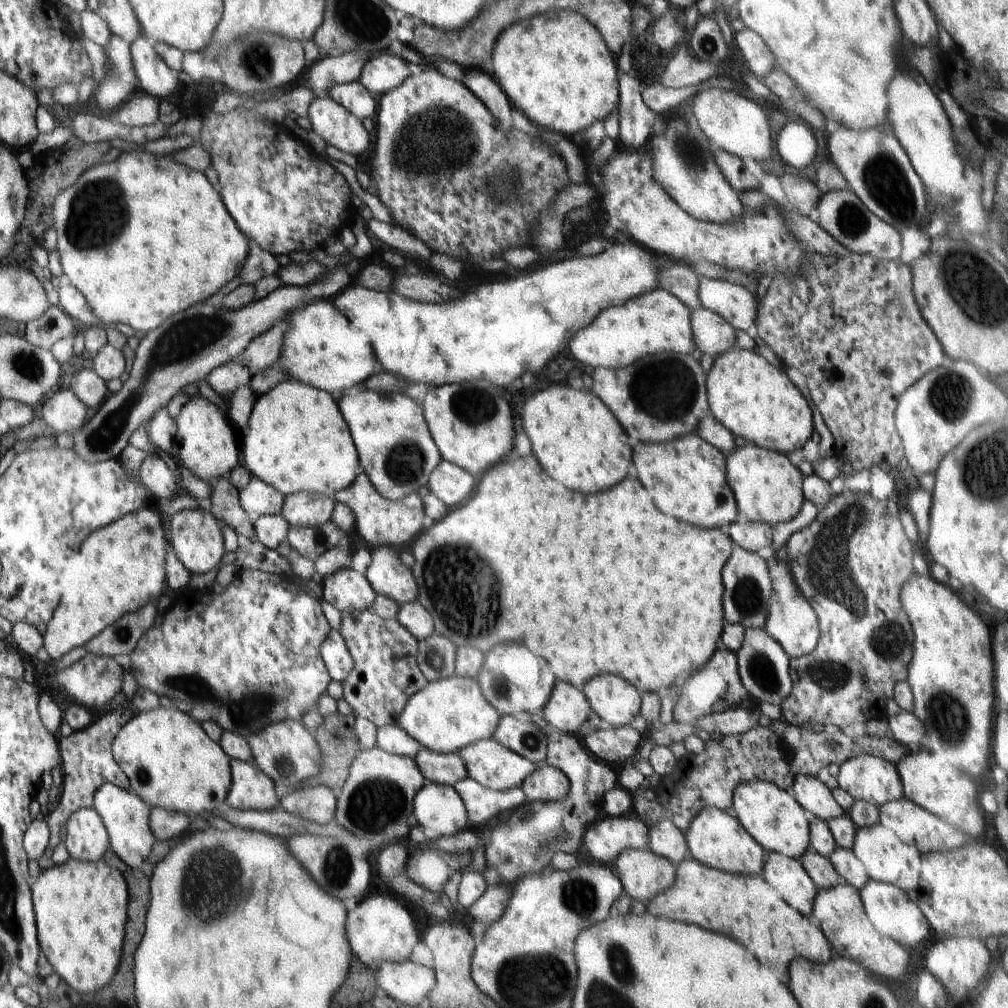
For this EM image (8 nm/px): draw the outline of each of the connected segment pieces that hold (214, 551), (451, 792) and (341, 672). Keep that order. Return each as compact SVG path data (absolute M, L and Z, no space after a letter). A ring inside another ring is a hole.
M202 508L185 509L176 512L170 522L173 551L190 574L206 574L208 570L220 565L220 560L224 556L224 544L222 544L222 532L212 512L205 512Z
M426 782L414 799L414 814L428 841L454 836L468 826L469 815L457 789Z
M340 631L329 632L329 638L322 643L321 655L332 681L342 682L353 671L354 661Z

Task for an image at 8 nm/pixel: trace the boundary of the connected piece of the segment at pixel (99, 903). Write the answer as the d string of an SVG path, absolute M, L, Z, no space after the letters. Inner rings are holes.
M70 857L67 862L42 871L34 882L33 904L40 950L51 964L53 972L75 991L92 992L112 980L122 954L128 899L127 882L123 874L116 867L107 865L103 859L82 862Z

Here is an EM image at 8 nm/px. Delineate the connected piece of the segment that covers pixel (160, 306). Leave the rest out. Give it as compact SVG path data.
M140 150L122 152L112 162L87 168L70 188L66 188L55 198L52 224L57 230L55 250L60 255L64 280L68 280L84 295L92 314L99 320L100 325L105 325L105 327L114 327L116 323L121 322L126 326L132 326L136 331L142 330L147 333L154 331L172 315L192 307L196 302L202 303L202 300L216 294L224 284L228 284L234 276L243 272L249 256L248 242L242 236L237 221L230 218L230 212L225 207L221 194L210 186L210 182L206 180L202 172L176 162L171 156L155 155Z

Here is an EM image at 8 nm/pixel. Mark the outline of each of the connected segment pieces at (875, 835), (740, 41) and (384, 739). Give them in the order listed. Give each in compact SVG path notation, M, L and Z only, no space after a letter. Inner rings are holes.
M878 823L874 826L857 828L852 850L873 881L893 884L905 893L914 888L919 889L922 854L914 845L902 842L888 827Z
M744 27L742 31L734 33L733 39L736 40L736 46L740 48L749 68L757 77L765 77L777 67L772 51L767 47L764 39L753 30Z
M393 724L377 729L376 747L395 755L414 759L422 746L400 724Z

